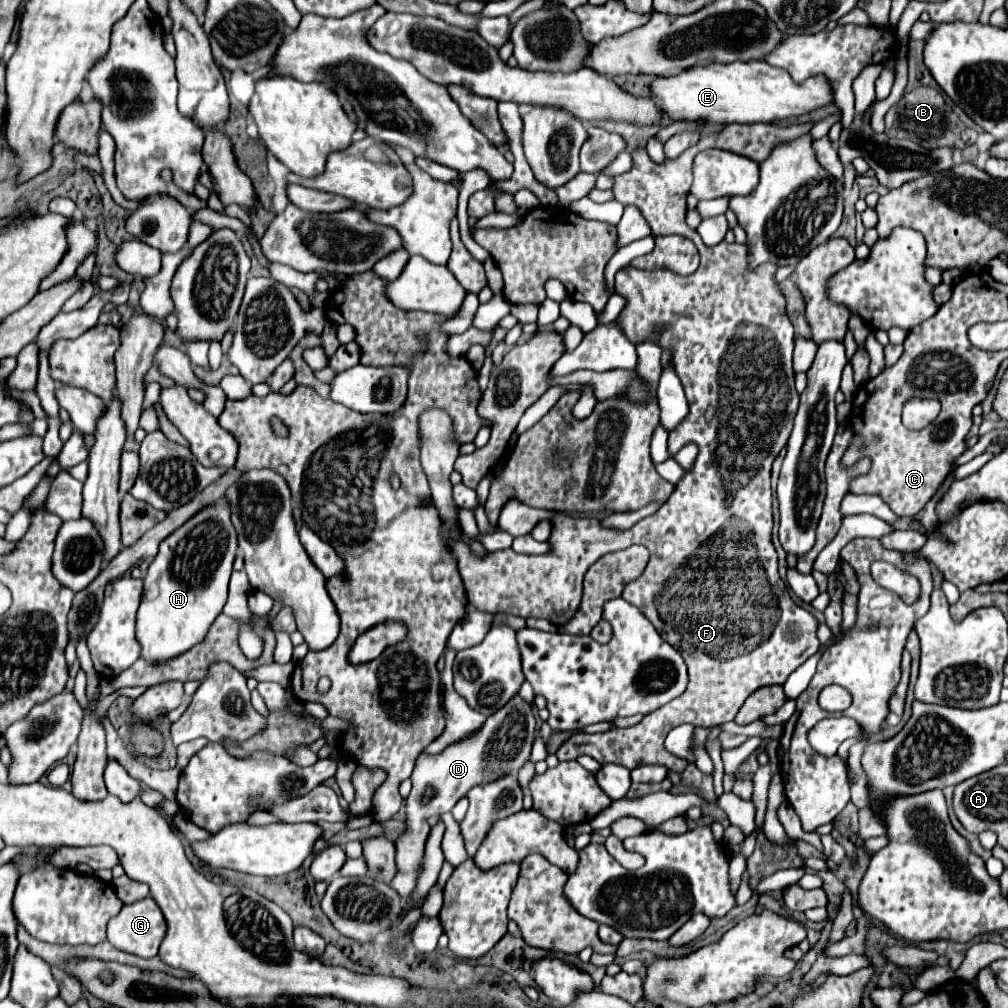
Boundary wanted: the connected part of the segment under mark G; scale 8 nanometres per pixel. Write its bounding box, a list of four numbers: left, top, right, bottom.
[108,896,164,958]

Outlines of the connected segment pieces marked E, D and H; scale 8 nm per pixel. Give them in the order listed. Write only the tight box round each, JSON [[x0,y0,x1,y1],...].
[[650,62,832,124],[392,696,536,900],[136,504,236,664]]

